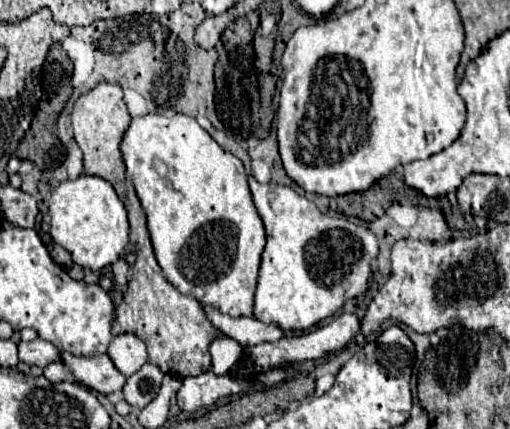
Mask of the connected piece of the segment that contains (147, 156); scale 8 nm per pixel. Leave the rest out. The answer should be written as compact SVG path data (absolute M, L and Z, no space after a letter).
M146 114L132 118L120 144L128 178L132 180L142 208L148 216L148 230L156 260L164 278L182 294L196 298L228 316L252 316L254 292L260 268L260 254L266 244L264 224L252 202L242 162L222 150L218 142L186 114Z

